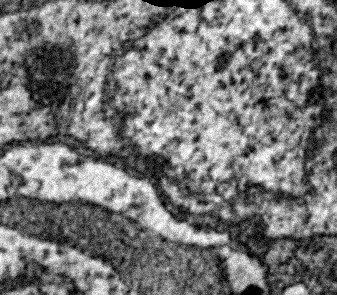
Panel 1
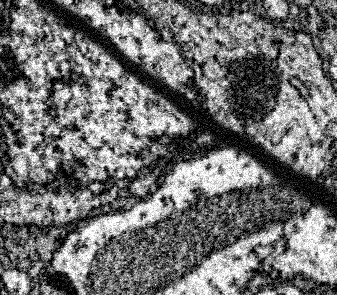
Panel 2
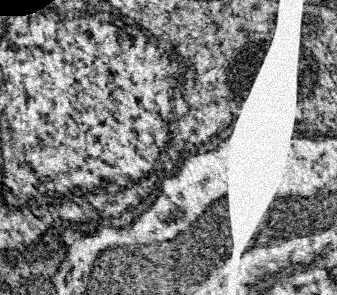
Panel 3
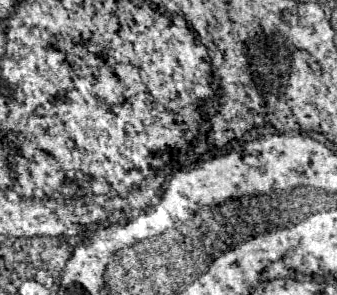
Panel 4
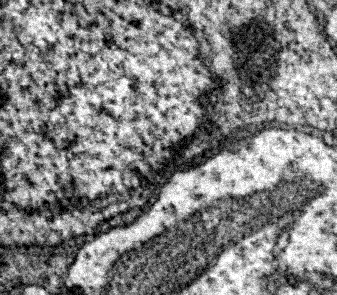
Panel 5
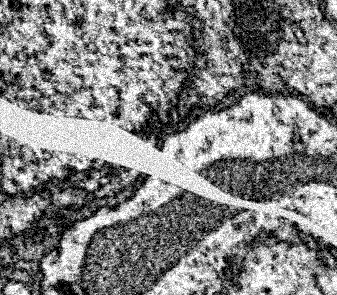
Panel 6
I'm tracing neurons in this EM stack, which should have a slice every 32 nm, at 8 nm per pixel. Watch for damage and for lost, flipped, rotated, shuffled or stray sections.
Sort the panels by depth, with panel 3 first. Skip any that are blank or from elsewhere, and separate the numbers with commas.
3, 6, 1, 4, 2, 5

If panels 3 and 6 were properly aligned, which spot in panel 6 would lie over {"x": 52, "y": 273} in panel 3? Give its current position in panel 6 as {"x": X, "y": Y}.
{"x": 35, "y": 256}

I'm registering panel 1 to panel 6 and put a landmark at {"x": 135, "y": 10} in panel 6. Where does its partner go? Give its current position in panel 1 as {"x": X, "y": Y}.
{"x": 169, "y": 49}

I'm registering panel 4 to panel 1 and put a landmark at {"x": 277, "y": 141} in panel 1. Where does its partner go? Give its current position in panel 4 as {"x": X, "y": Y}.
{"x": 45, "y": 137}

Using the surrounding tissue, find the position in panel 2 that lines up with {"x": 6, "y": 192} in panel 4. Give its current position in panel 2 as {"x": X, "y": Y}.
{"x": 0, "y": 173}

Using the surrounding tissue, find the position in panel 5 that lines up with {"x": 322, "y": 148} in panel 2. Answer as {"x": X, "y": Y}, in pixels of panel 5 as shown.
{"x": 333, "y": 102}

